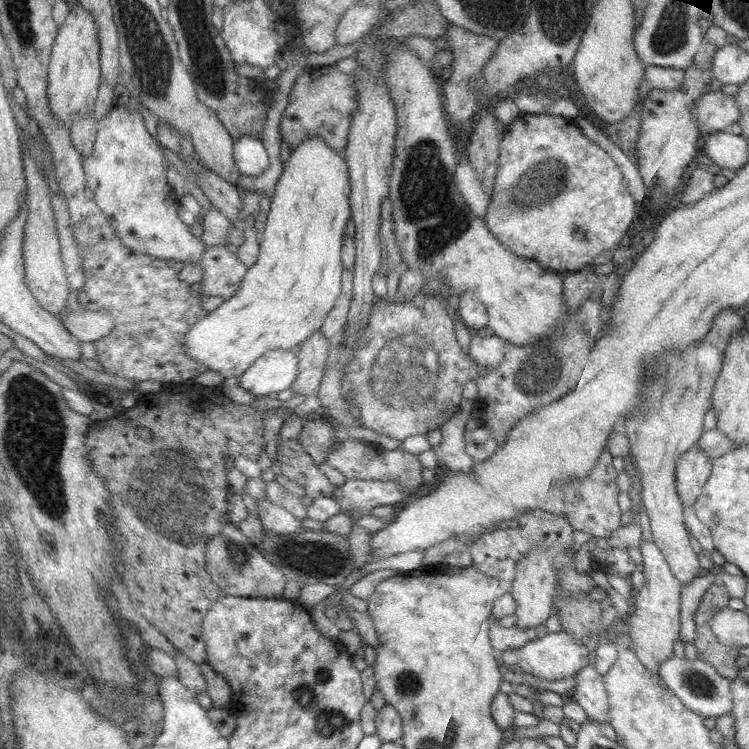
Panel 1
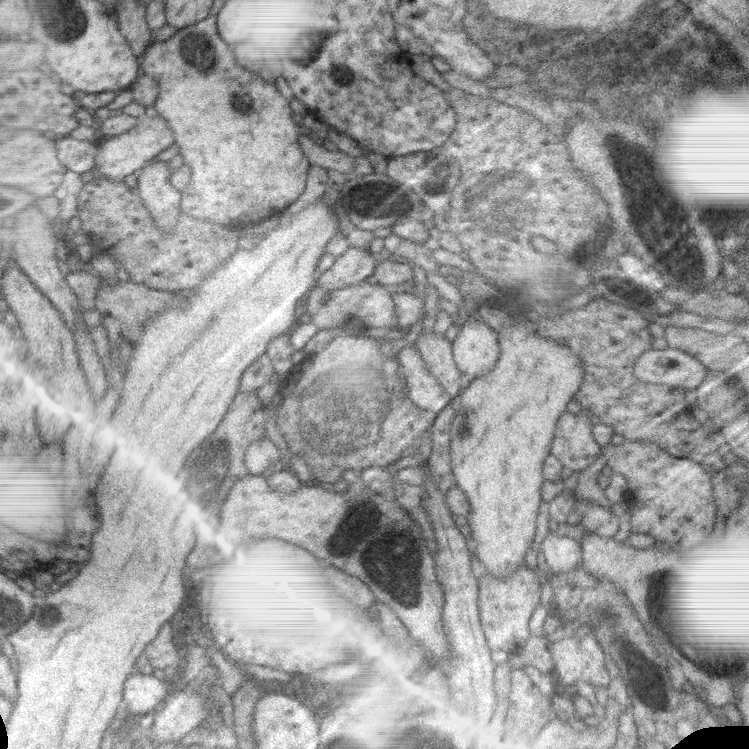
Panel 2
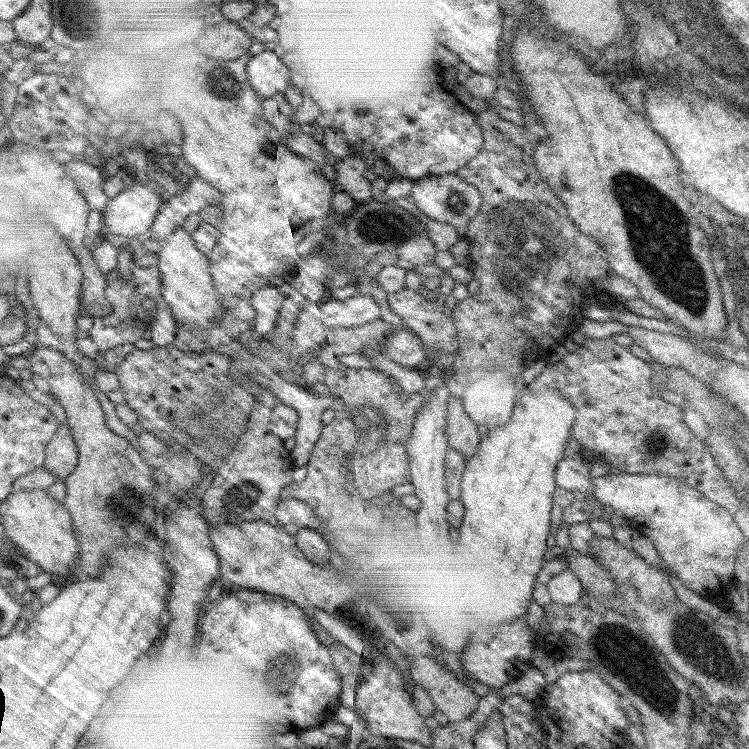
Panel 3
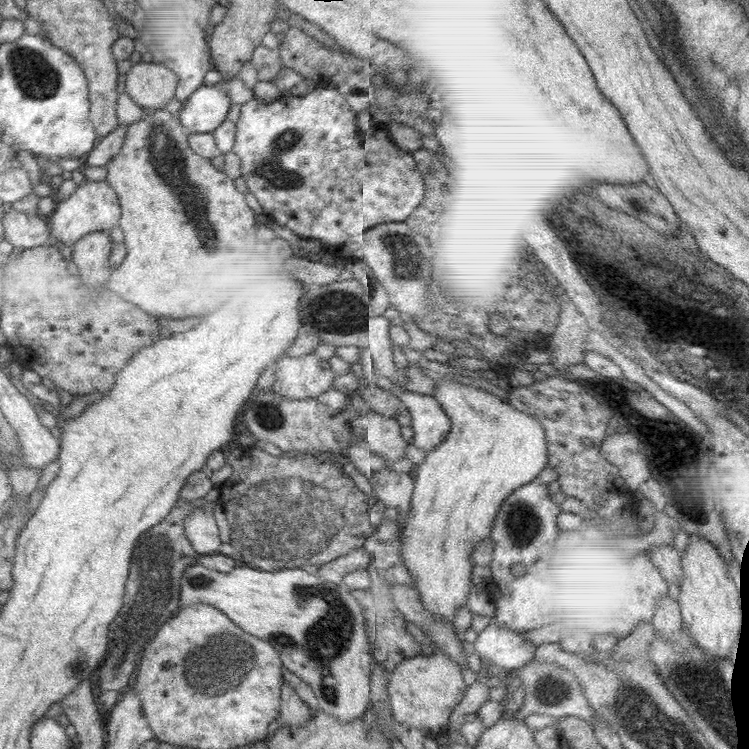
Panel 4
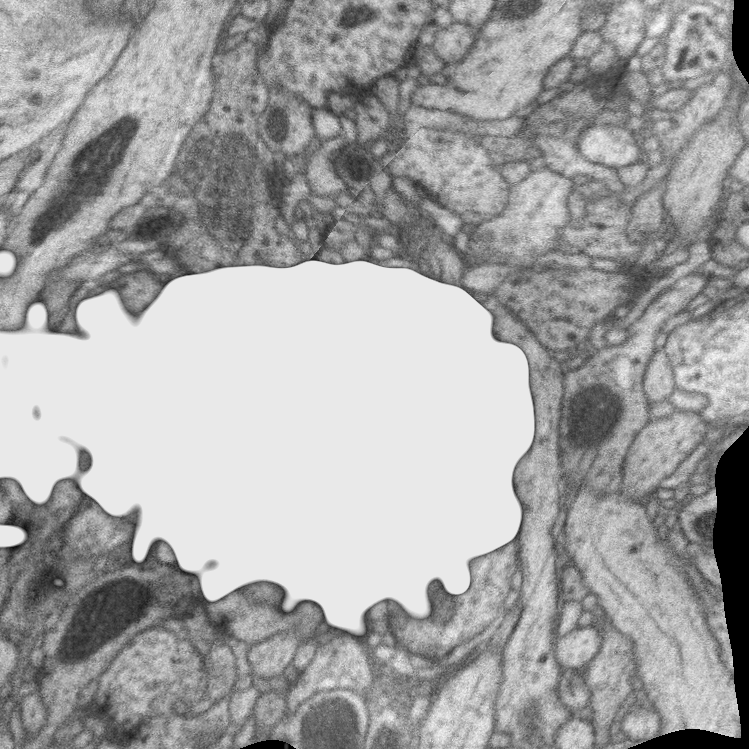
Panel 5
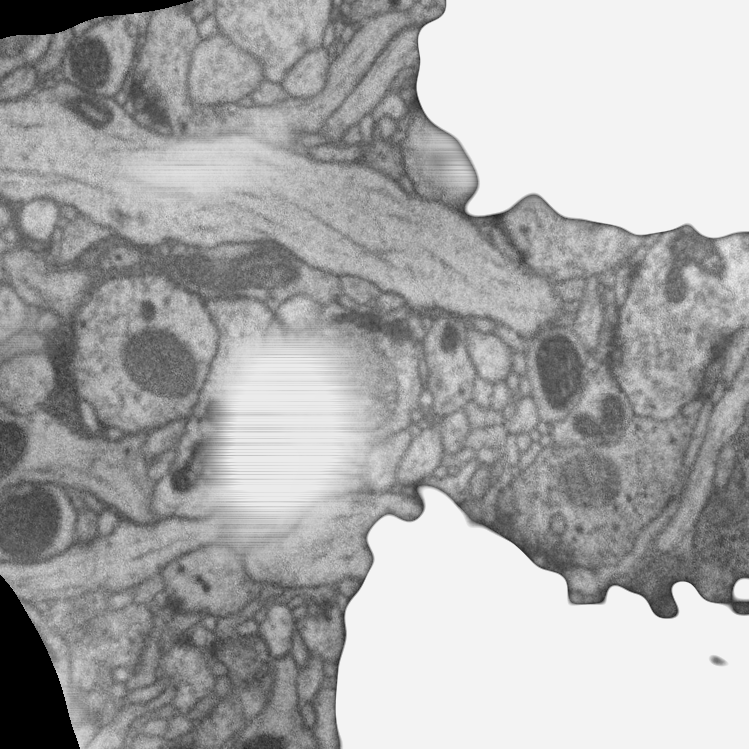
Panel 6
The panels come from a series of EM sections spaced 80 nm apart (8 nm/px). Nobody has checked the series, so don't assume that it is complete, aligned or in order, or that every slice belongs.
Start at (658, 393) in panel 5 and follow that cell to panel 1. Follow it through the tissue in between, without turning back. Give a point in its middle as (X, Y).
(690, 470)

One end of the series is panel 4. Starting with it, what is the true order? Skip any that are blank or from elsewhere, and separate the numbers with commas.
4, 6, 2, 1, 3, 5

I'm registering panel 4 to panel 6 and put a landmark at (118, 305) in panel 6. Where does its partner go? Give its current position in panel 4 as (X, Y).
(156, 692)

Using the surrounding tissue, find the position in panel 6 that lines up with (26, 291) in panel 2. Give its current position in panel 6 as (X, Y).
(365, 49)

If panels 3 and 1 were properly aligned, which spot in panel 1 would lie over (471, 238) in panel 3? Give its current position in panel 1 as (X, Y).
(225, 521)

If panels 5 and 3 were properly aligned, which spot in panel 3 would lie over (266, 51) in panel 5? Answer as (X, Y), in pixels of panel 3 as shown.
(459, 126)

